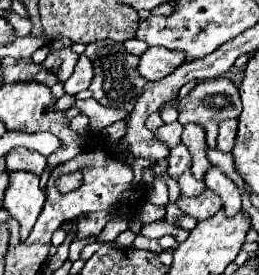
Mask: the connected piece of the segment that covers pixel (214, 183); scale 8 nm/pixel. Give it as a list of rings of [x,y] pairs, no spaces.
[[[212,166],[206,172],[204,184],[206,184],[206,188],[214,190],[224,200],[224,210],[226,210],[226,214],[230,214],[230,218],[240,212],[240,190],[220,168]]]

